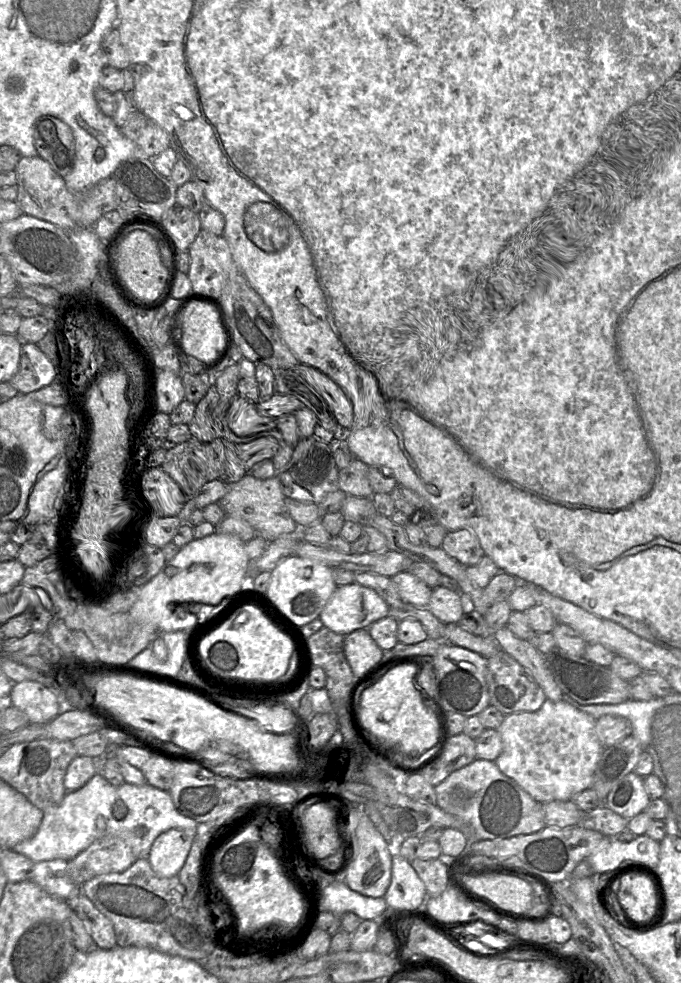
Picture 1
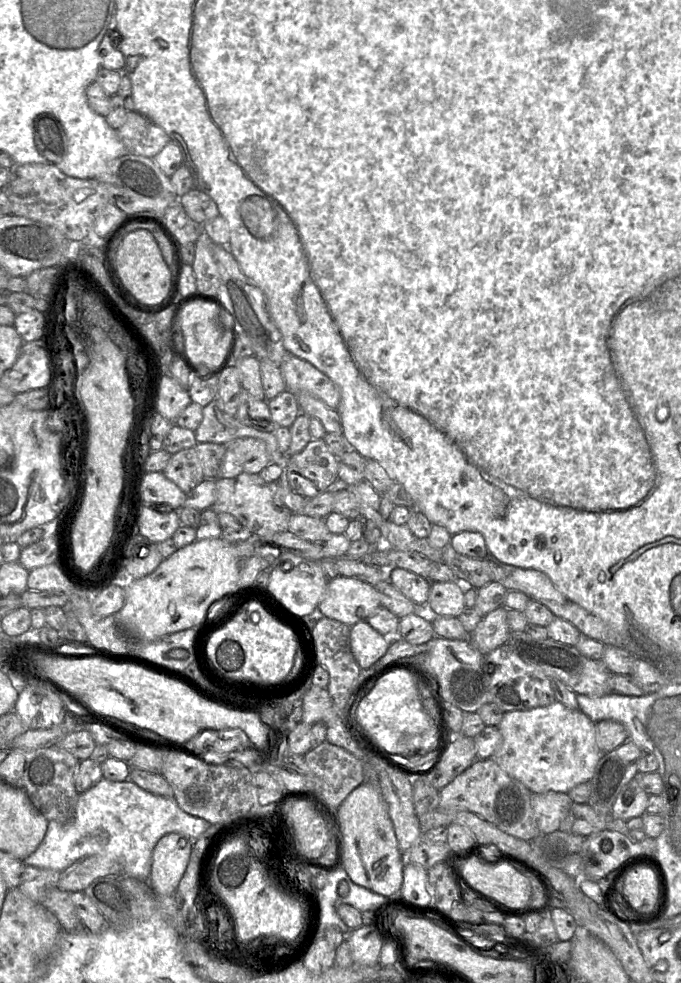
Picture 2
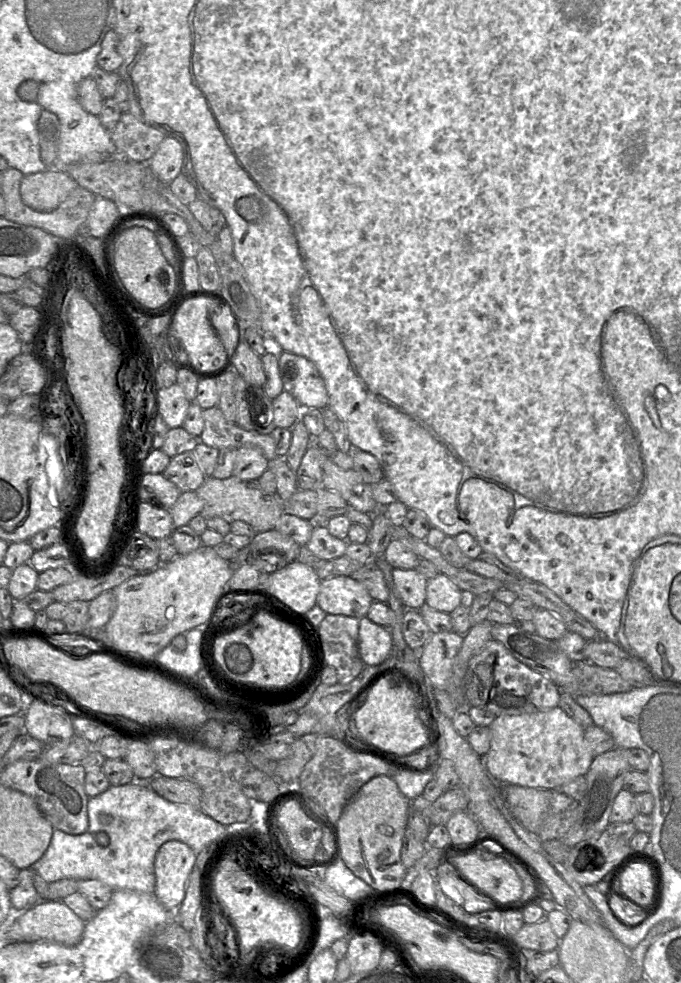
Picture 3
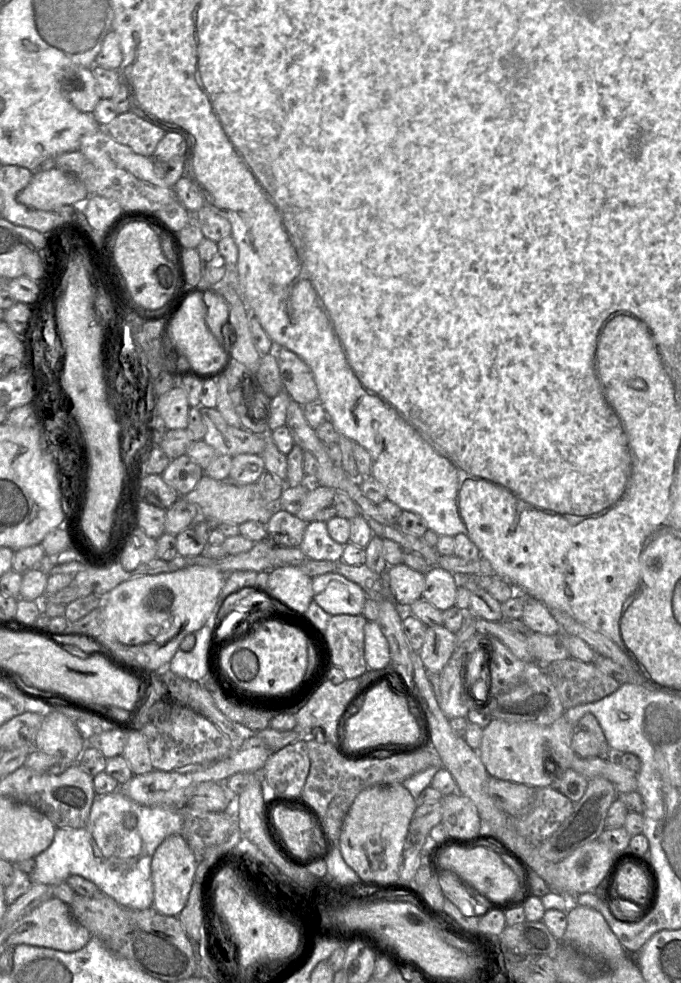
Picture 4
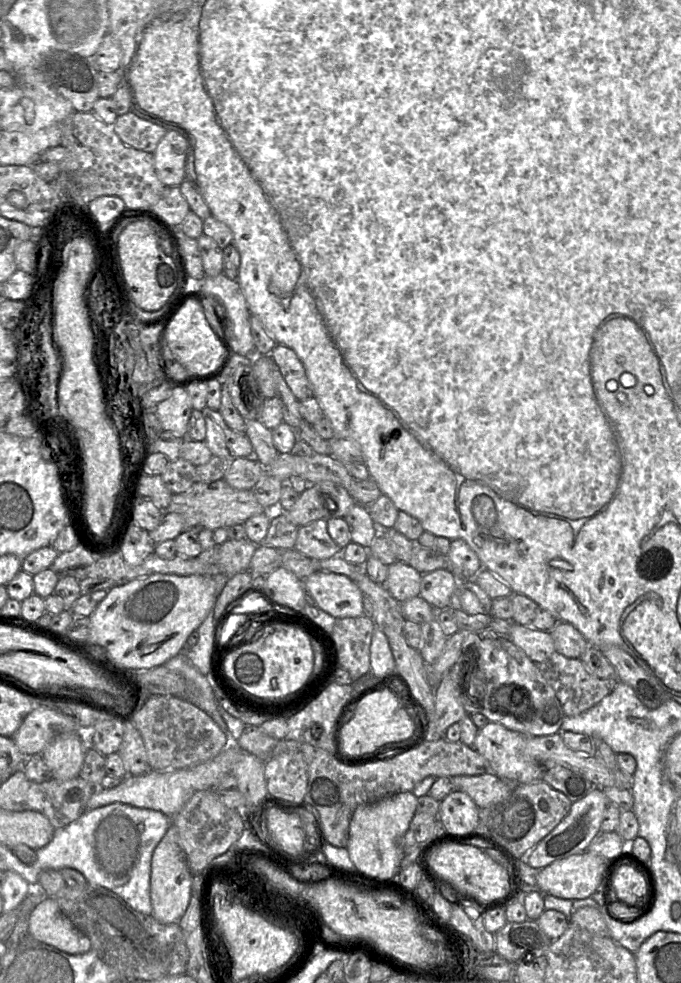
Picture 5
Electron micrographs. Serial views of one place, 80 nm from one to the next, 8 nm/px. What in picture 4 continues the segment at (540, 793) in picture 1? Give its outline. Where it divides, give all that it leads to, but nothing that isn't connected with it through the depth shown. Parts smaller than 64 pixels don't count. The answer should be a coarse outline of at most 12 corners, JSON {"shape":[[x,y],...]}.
{"shape":[[493,718],[478,753],[490,777],[548,787],[571,768],[576,727]]}

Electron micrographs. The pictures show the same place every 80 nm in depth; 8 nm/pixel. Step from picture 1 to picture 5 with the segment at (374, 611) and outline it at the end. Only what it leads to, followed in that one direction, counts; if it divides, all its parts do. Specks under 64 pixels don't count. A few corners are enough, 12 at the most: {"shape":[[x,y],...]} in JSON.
{"shape":[[317,571],[303,585],[335,619],[363,615],[347,576]]}

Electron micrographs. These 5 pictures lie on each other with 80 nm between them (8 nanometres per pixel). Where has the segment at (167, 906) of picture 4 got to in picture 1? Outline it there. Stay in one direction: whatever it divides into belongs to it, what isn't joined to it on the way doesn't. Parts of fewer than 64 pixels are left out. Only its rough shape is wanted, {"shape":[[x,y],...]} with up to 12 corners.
{"shape":[[172,828],[148,854],[160,877],[177,876],[194,835]]}

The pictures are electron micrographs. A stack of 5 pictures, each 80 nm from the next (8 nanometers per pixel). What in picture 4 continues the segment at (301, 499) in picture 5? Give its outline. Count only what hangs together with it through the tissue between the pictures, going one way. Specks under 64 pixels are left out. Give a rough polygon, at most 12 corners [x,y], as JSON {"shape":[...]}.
{"shape":[[313,484],[297,517],[306,523],[336,516],[336,490]]}

